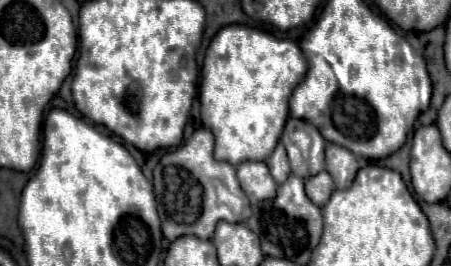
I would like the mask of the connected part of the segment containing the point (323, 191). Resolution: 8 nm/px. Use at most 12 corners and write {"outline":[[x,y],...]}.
{"outline":[[326,171],[306,179],[306,195],[318,207],[334,191]]}

